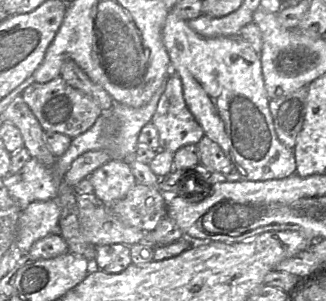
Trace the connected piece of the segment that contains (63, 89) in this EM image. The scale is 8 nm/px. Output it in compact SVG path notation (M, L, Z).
M61 76L46 83L31 84L21 97L45 131L61 133L70 138L89 130L104 113L97 102L69 85Z

